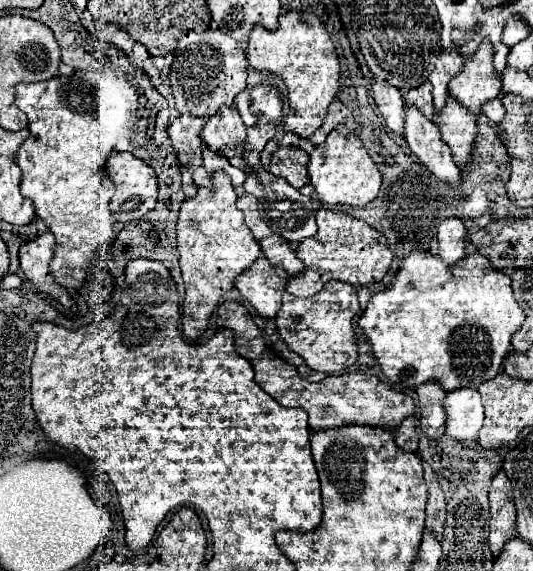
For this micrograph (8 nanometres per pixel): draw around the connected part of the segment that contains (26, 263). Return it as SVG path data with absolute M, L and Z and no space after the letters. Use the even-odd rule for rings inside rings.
M44 231L42 235L38 235L32 241L26 241L20 247L20 269L24 271L24 275L46 295L58 299L62 305L70 303L70 295L64 287L60 287L54 277L50 275L50 259L52 259L52 247L54 247L54 235L52 231Z

